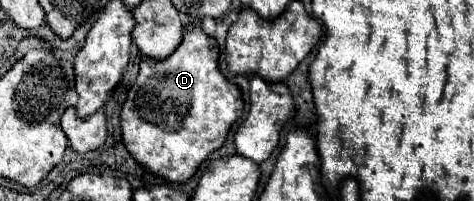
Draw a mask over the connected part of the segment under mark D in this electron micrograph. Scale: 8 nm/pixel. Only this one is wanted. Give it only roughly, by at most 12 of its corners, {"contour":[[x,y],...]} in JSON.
{"contour":[[189,27],[141,61],[123,145],[189,181],[243,113],[219,47]]}

